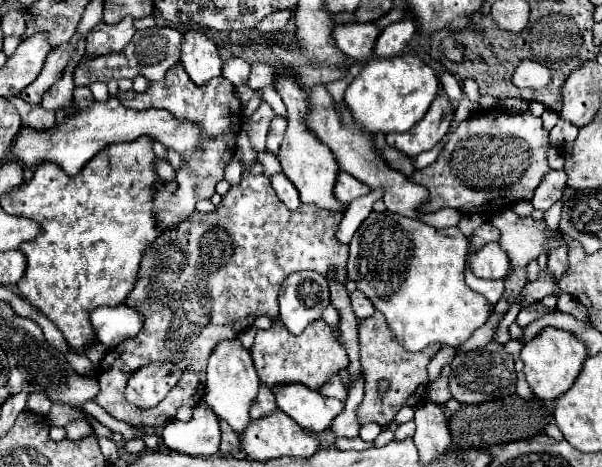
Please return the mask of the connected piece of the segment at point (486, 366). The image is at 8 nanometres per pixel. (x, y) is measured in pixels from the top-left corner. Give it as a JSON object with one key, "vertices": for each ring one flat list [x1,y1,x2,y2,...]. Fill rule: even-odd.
{"vertices":[[487,343,481,351,467,351,459,353,451,363,451,377,449,377,449,389,453,399,459,403,483,403,489,399,503,399,505,395,515,393,515,381,517,371,513,365,513,357,503,351,503,345]]}

